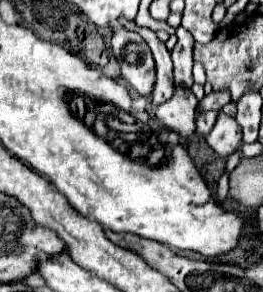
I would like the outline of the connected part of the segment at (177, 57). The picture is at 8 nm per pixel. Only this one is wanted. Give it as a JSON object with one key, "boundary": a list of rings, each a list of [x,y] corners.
{"boundary":[[[181,26],[177,28],[177,44],[171,52],[173,58],[173,66],[175,66],[175,86],[179,88],[191,88],[193,86],[193,76],[191,76],[191,66],[193,66],[193,36],[187,30],[181,30]]]}

